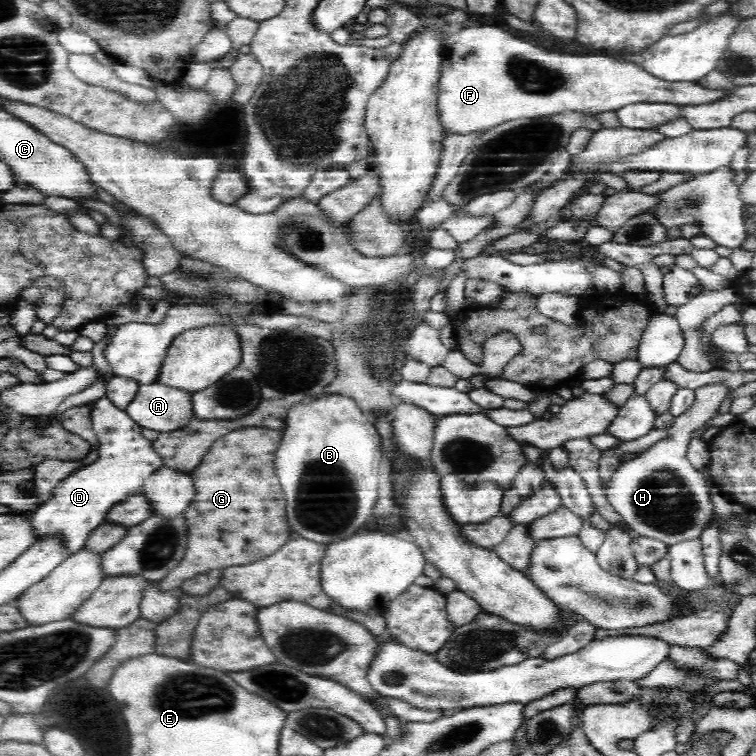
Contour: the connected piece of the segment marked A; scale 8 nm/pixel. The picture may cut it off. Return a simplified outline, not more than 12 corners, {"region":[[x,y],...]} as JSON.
{"region":[[139,385],[125,410],[142,428],[169,432],[194,417],[193,391]]}

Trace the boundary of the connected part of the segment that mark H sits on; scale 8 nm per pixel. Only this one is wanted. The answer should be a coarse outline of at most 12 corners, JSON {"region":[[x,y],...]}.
{"region":[[697,388],[669,437],[614,474],[607,500],[669,548],[712,524],[691,435],[730,390]]}

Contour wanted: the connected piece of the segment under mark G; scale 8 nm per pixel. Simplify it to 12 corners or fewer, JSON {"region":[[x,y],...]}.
{"region":[[230,432],[194,470],[189,544],[157,582],[251,564],[292,534],[283,432]]}

